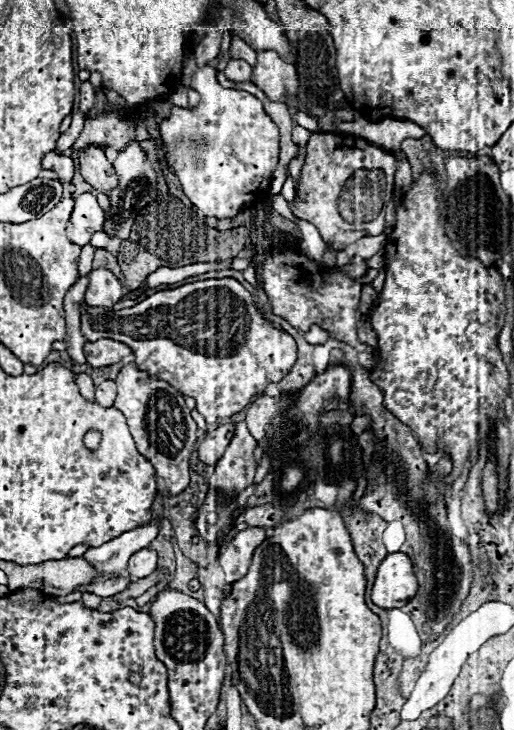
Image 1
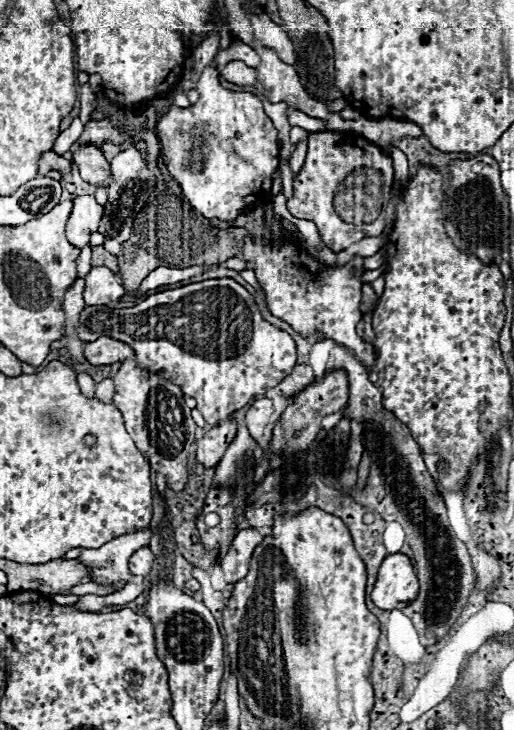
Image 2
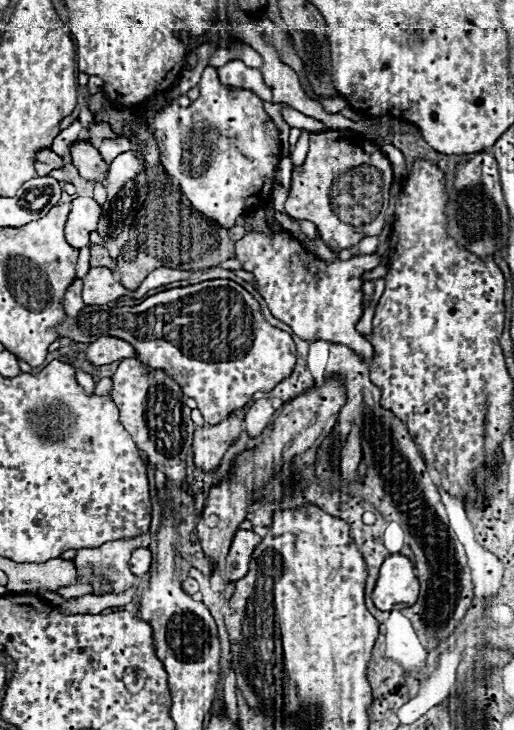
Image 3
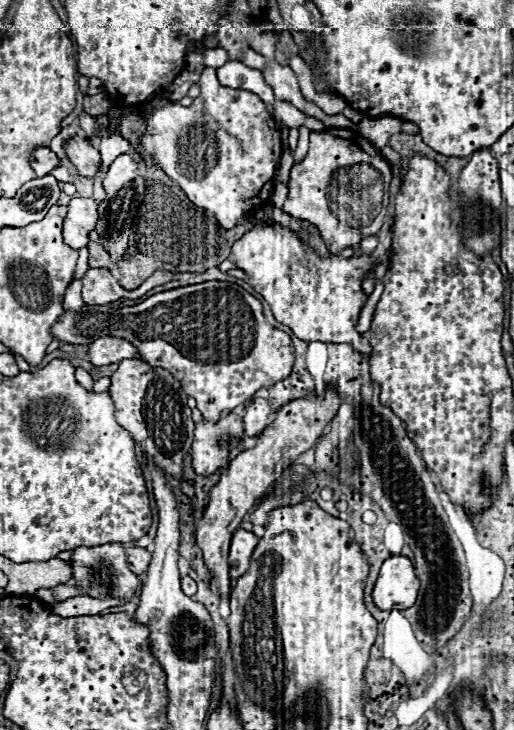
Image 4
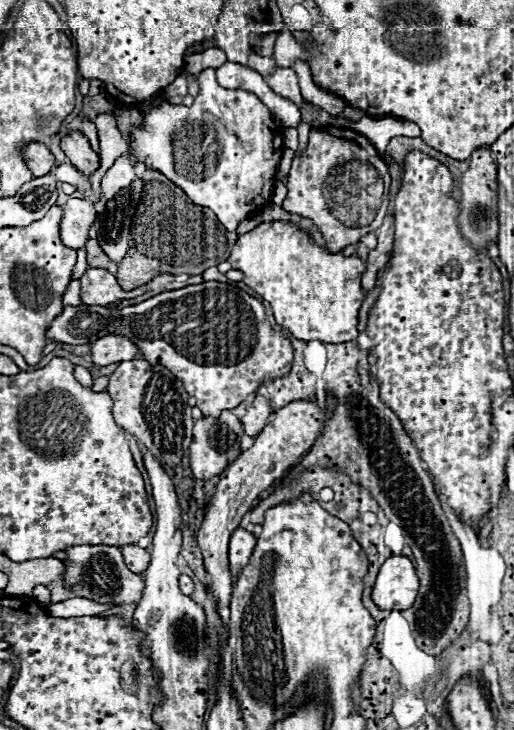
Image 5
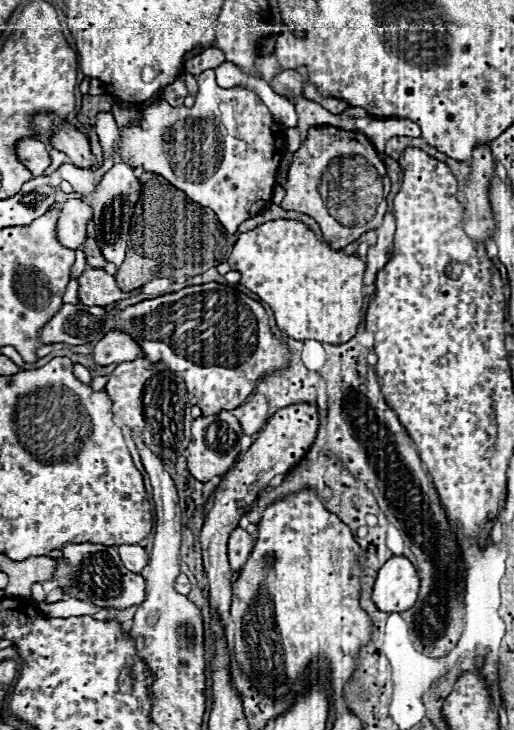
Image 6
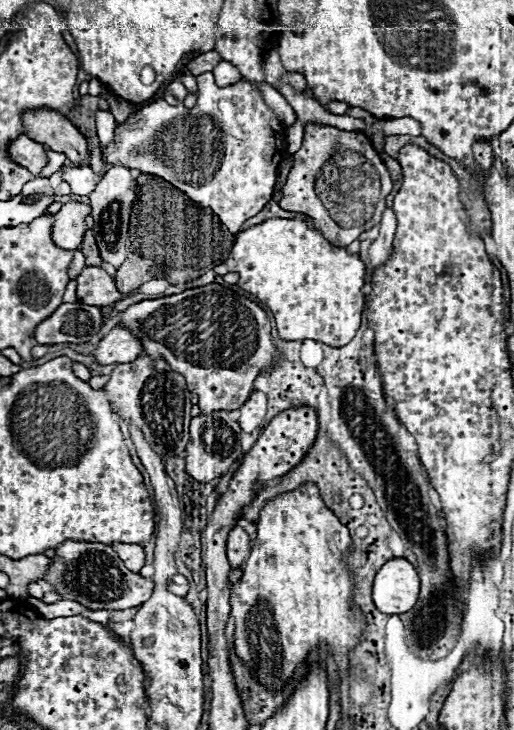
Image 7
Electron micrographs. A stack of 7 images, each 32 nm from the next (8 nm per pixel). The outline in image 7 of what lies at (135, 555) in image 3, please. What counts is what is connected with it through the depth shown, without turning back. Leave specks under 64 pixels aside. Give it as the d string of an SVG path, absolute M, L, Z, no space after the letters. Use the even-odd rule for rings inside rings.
M114 542L112 548L118 552L118 556L124 560L126 568L132 572L140 572L140 568L144 566L144 548L140 544L122 544L122 542Z

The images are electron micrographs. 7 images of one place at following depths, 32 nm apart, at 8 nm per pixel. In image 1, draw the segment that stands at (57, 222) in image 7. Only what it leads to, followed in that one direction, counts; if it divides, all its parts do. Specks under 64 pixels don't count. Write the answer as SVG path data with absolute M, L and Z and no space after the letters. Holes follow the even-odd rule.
M82 194L76 198L70 222L68 222L68 238L76 246L84 246L90 242L90 236L102 230L104 210L96 202L94 194Z

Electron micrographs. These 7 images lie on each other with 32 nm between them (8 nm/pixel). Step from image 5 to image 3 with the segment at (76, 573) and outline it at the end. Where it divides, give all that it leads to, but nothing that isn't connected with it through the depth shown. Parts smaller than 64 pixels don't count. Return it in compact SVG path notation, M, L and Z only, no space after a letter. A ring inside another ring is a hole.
M132 538L132 540L114 540L108 544L102 544L98 548L78 548L76 556L74 556L74 566L78 572L78 582L80 584L90 584L94 590L94 596L104 596L104 594L122 594L128 588L138 584L138 578L128 570L128 560L130 560L130 552L134 548L138 548L142 542L140 538Z

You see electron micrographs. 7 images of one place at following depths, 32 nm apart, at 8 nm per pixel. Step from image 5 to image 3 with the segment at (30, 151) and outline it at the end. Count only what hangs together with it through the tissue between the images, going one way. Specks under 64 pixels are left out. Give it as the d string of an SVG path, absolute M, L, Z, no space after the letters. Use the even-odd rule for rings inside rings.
M46 148L46 150L40 150L40 152L36 154L34 168L36 168L38 176L46 176L46 174L50 174L54 168L64 168L64 160L62 160L58 154L54 154L52 150Z

